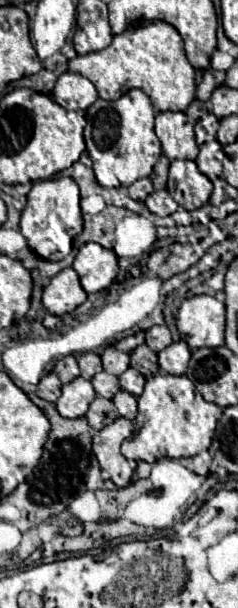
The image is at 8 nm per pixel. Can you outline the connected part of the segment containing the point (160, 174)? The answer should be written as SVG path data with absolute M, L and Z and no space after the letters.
M161 156L153 168L153 174L151 174L151 180L153 180L153 186L155 190L163 190L165 184L167 184L167 172L169 172L169 160L165 156Z

